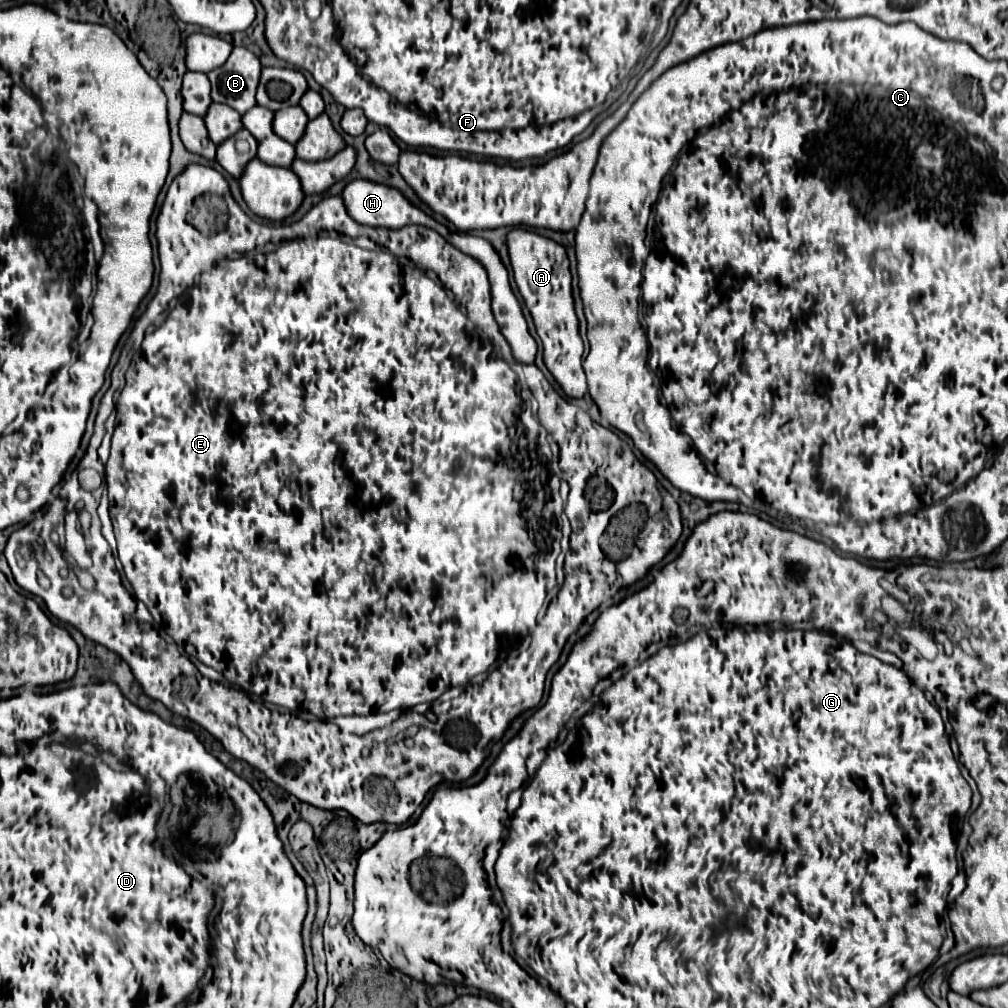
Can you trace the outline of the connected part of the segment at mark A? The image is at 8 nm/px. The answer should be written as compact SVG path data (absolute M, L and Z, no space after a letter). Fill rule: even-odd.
M512 229L508 233L508 253L514 269L514 279L526 301L528 311L532 313L536 333L542 339L544 363L560 383L564 393L572 399L580 399L588 391L586 373L582 369L584 345L578 333L578 319L574 313L572 301L572 275L568 267L568 257L562 245L526 229Z

